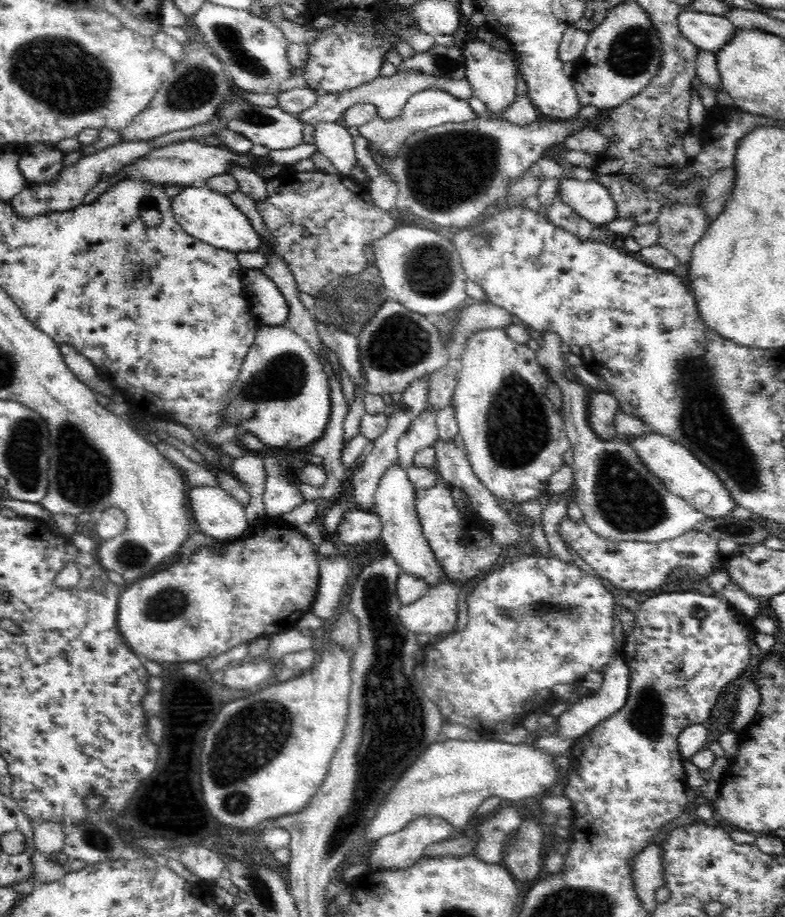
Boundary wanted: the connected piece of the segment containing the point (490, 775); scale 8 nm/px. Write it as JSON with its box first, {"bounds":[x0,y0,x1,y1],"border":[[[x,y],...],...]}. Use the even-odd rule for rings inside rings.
{"bounds":[362,738,564,843],"border":[[[442,738],[428,746],[405,770],[378,807],[374,818],[366,825],[362,837],[376,843],[382,836],[404,830],[410,822],[420,816],[439,816],[445,818],[456,830],[468,831],[470,820],[474,819],[478,806],[487,799],[498,797],[504,803],[514,804],[524,798],[532,798],[536,794],[546,792],[558,780],[558,776],[564,776],[557,769],[553,756],[554,754],[539,751],[525,743],[510,744],[492,739],[462,741]]]}

